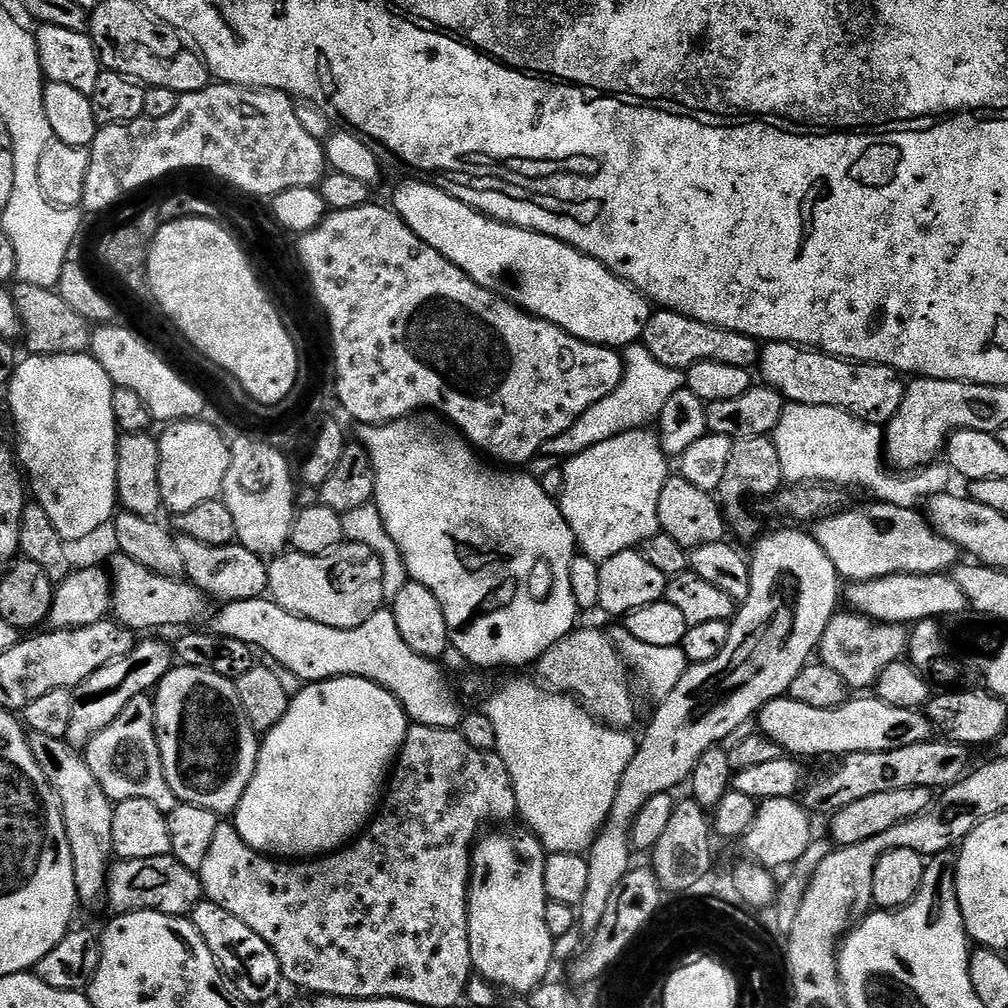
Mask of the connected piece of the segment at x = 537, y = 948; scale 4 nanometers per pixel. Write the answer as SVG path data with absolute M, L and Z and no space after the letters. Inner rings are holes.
M517 826L513 832L504 831L508 830L492 830L481 835L475 848L472 849L472 877L468 879L468 937L470 938L472 967L485 980L489 980L490 983L495 984L501 990L507 990L512 994L531 994L549 979L548 971L554 968L552 961L553 939L550 930L546 927L546 906L550 902L546 894L546 882L544 881L546 851L535 833L525 830L523 827Z

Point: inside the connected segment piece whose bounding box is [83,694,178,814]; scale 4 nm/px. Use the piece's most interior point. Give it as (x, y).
(126, 759)

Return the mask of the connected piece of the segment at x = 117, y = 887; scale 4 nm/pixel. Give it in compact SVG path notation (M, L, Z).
M172 855L120 860L108 870L106 904L116 914L158 910L167 916L187 917L199 906L203 896L204 887L200 885L199 875L186 870L186 866L182 866L182 862L178 862Z

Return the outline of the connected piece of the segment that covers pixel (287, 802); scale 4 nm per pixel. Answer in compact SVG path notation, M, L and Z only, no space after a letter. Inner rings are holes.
M336 676L332 680L305 683L300 693L289 699L288 709L282 722L278 722L278 726L274 726L263 737L254 778L250 778L250 786L246 786L246 794L242 794L242 802L234 813L234 823L238 834L254 851L265 853L273 858L319 858L345 847L349 841L360 835L377 811L382 800L382 793L386 788L386 777L389 775L390 766L396 763L409 727L408 715L405 714L404 707L398 702L398 698L394 698L394 694L390 694L382 686L366 678Z

